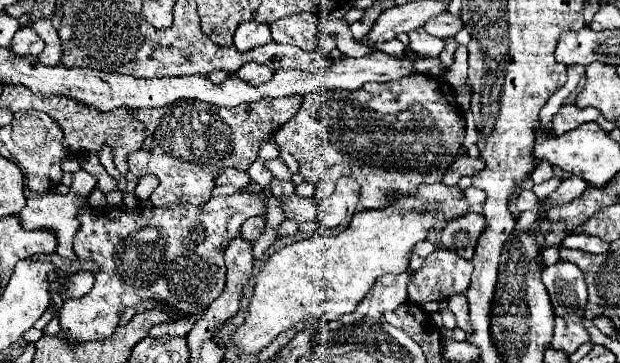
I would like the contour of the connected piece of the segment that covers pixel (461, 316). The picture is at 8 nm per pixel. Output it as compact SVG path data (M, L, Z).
M453 295L453 297L449 297L449 309L455 313L457 327L461 327L469 335L471 323L469 323L469 305L467 305L465 295Z

